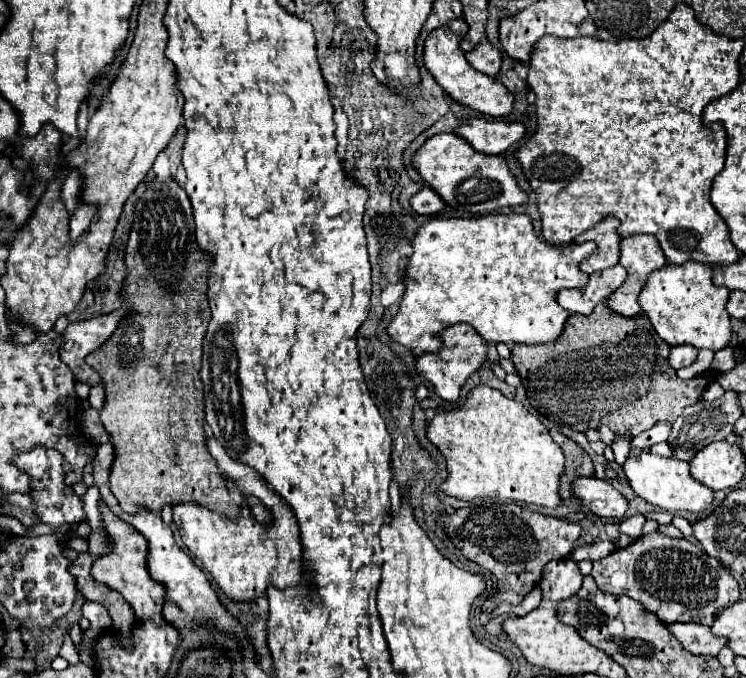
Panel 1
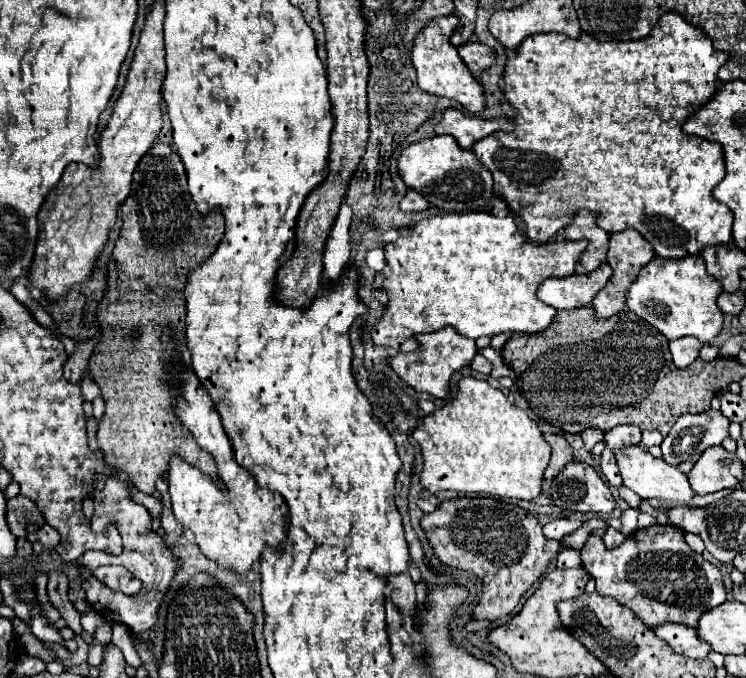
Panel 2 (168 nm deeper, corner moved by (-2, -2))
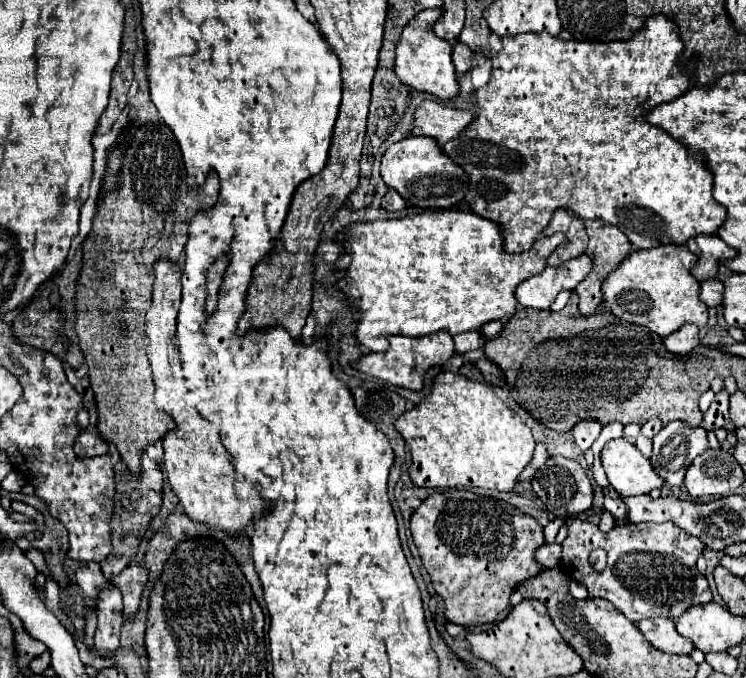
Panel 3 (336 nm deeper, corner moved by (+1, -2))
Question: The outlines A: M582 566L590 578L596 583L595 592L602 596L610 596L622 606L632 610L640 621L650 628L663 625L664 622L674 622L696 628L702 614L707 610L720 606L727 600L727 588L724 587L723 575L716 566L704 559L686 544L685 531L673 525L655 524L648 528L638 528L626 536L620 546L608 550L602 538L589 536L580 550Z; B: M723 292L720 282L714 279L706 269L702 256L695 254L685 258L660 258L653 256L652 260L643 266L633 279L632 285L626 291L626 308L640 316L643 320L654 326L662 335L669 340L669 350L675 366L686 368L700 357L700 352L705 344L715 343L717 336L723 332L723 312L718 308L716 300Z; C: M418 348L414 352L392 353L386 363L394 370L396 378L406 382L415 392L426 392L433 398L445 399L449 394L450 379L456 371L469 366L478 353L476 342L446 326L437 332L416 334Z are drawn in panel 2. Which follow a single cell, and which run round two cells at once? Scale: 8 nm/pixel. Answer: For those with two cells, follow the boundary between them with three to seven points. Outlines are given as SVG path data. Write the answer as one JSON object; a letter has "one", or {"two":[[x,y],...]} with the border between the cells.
{"A":"one","B":{"two":[[669,341],[682,336],[694,336],[704,345]]},"C":"one"}

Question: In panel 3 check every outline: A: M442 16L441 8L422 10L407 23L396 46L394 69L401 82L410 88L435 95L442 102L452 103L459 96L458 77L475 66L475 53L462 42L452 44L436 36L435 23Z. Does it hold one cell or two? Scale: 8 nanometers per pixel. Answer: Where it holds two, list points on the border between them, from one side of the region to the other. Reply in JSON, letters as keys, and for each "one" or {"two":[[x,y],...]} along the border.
{"A":{"two":[[453,44],[451,59],[458,76]]}}

